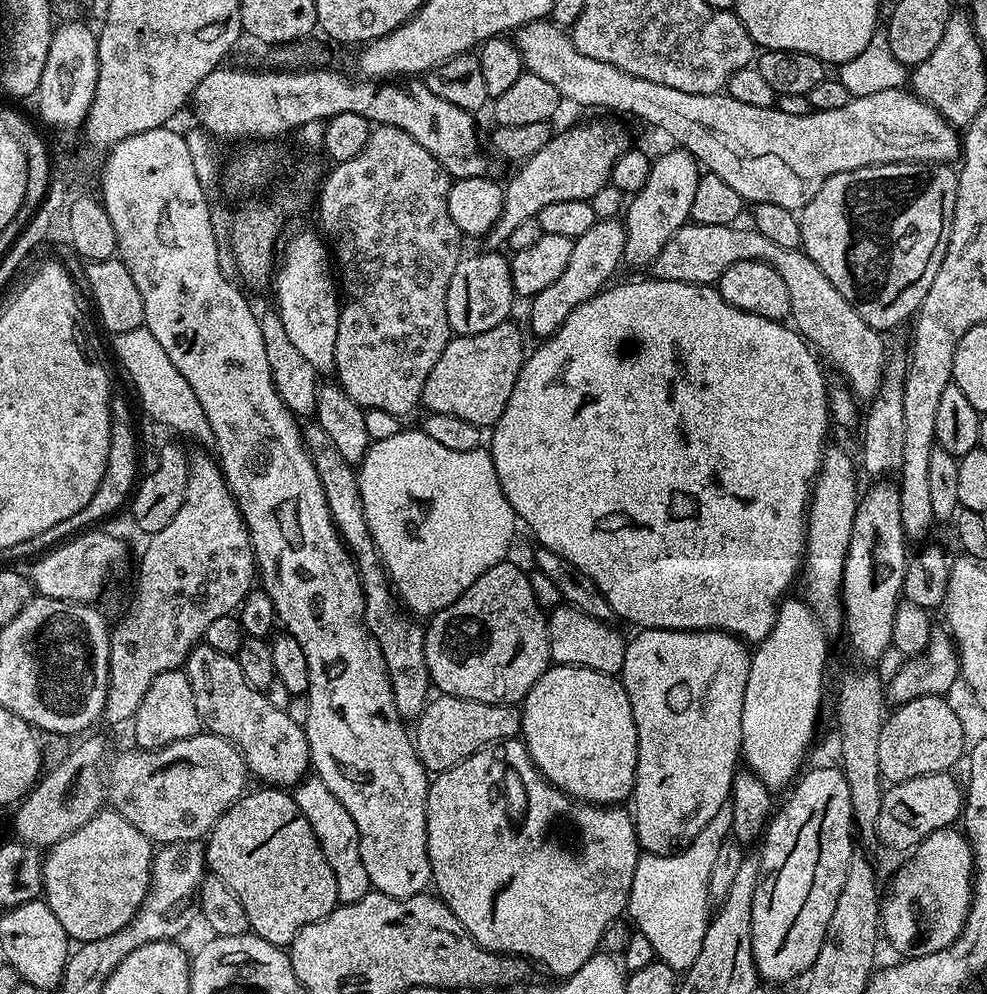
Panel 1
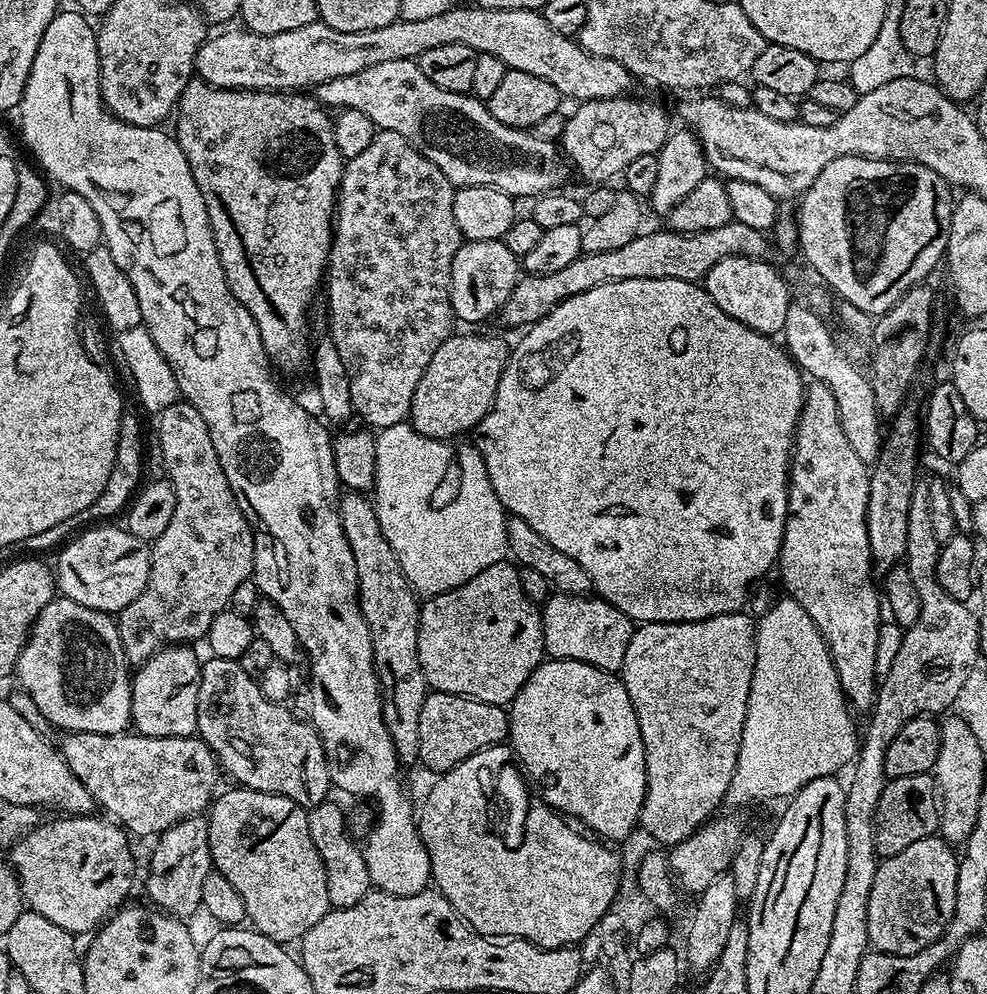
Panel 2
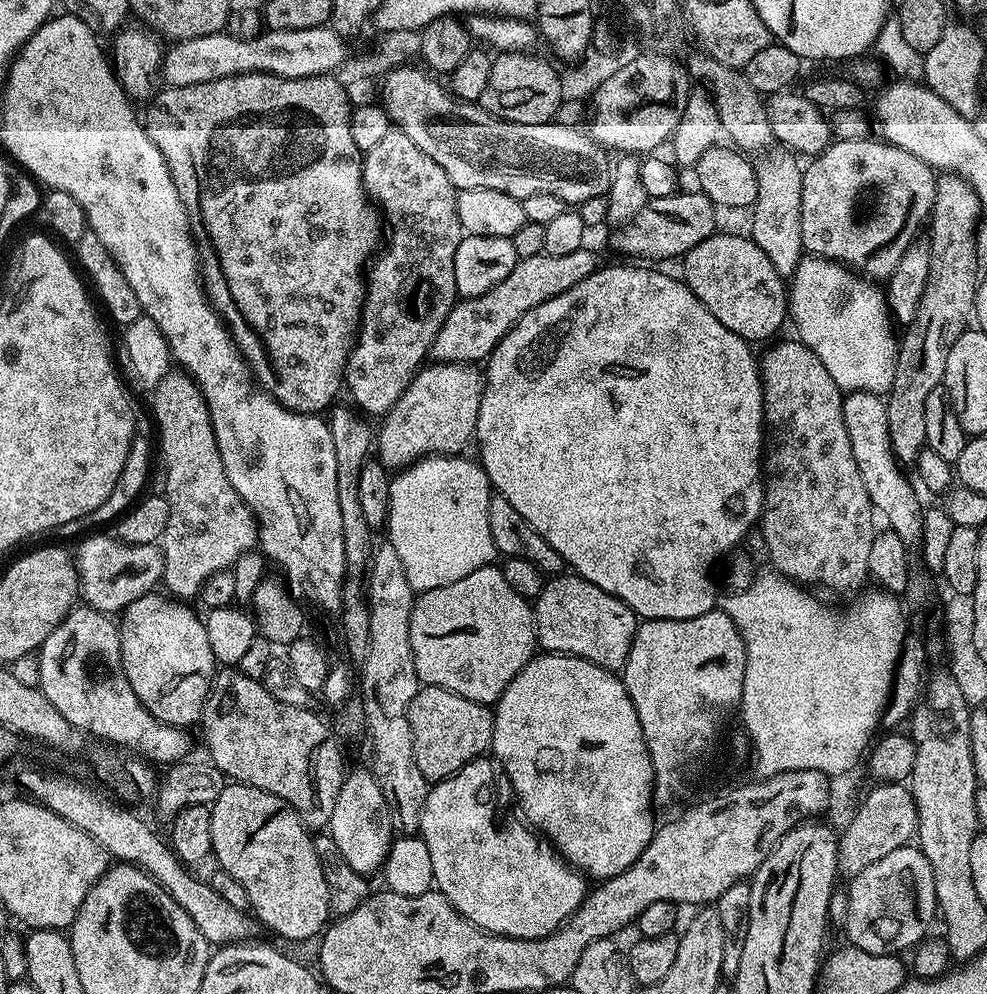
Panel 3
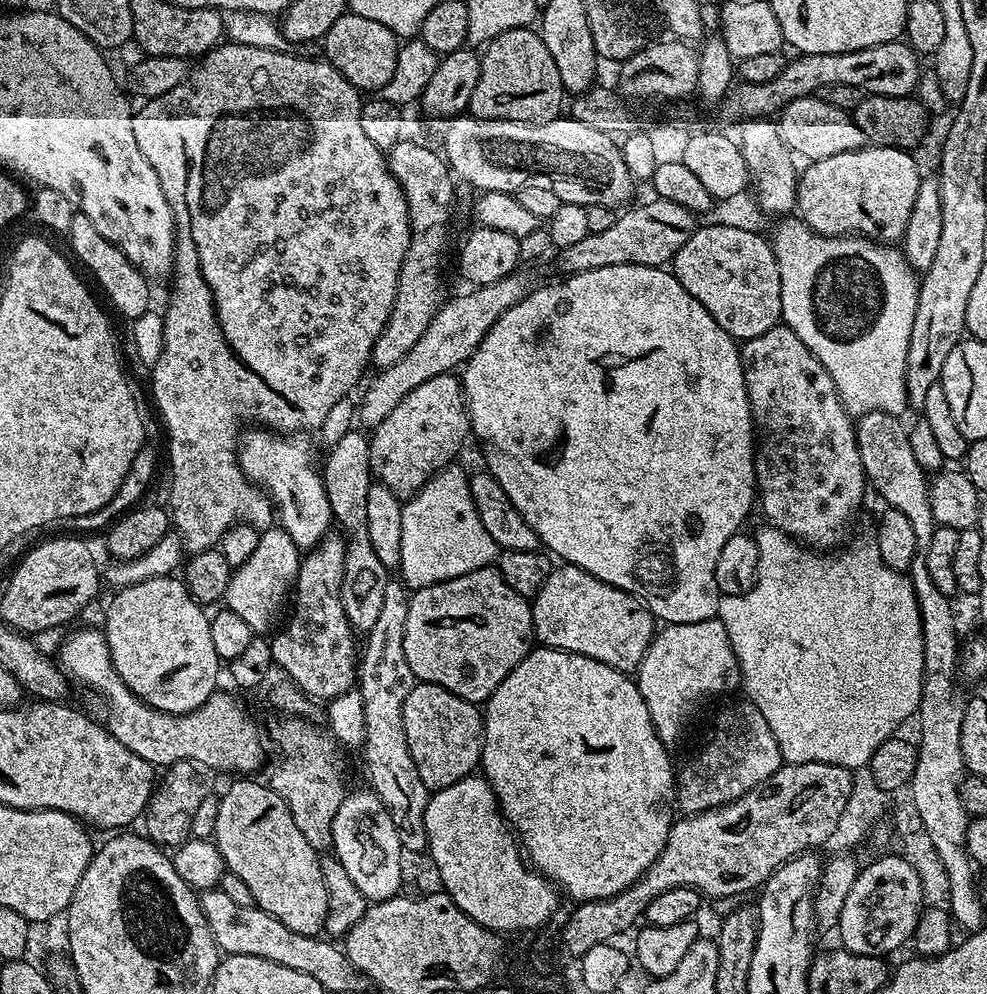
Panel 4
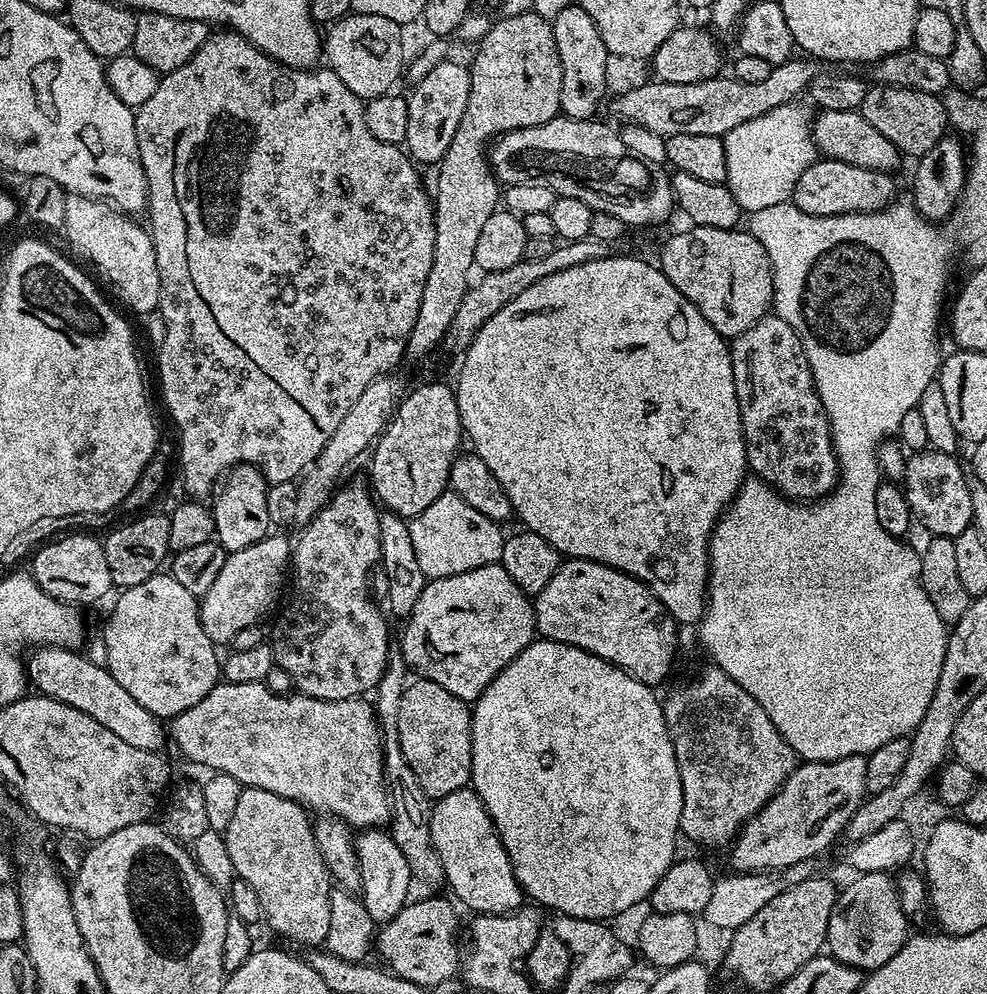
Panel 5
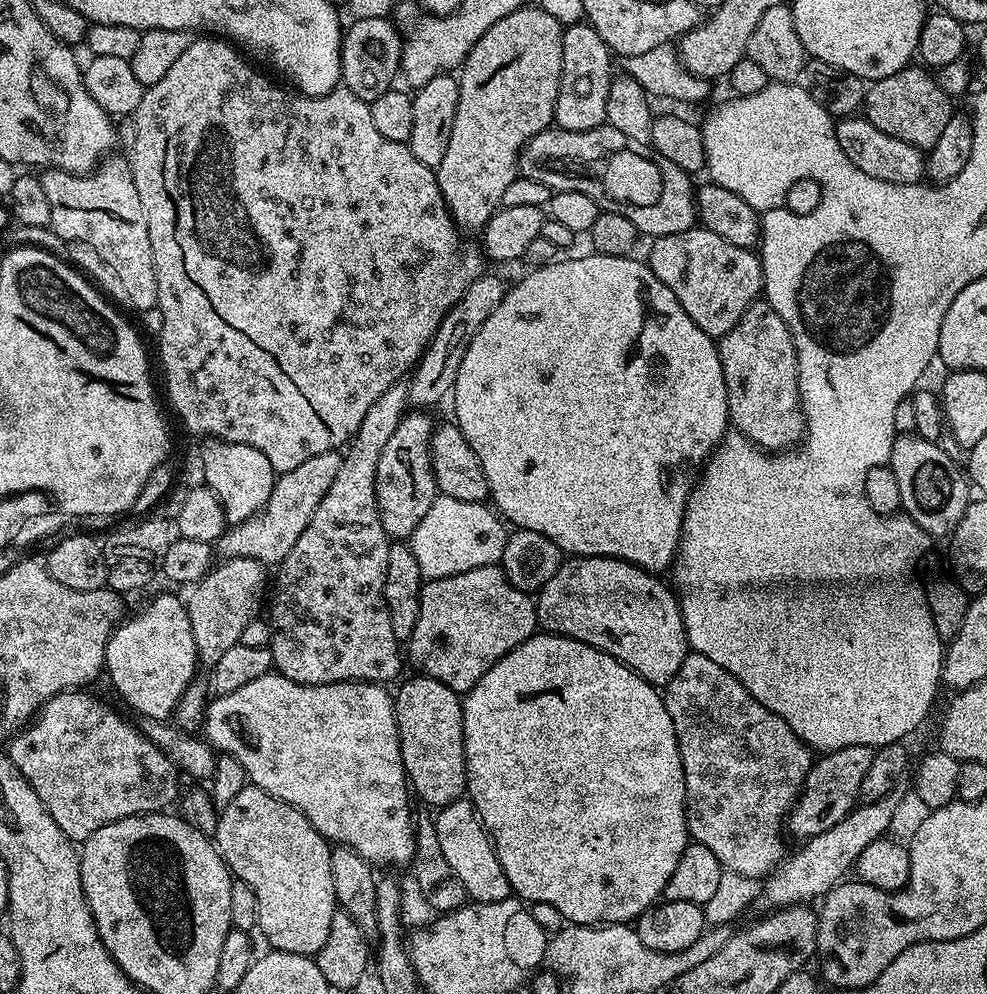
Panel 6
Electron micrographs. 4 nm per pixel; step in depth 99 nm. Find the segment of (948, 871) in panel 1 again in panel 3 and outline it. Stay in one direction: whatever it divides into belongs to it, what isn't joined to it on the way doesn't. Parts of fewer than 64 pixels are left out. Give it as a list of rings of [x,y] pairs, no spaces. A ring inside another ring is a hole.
[[[905,846],[878,858],[874,866],[866,866],[851,877],[847,887],[847,943],[870,954],[895,956],[907,953],[929,935],[932,919],[937,919],[934,870],[916,846]]]

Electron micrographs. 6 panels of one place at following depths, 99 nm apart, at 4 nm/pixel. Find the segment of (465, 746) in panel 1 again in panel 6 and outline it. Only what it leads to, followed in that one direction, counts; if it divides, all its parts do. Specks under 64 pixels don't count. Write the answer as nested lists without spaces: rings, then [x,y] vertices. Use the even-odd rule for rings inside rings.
[[[416,674],[400,689],[395,689],[394,703],[396,706],[396,725],[402,750],[402,766],[408,775],[411,791],[432,810],[439,810],[455,800],[461,799],[468,791],[468,767],[464,753],[464,706],[461,697],[450,686],[442,686],[434,678]]]

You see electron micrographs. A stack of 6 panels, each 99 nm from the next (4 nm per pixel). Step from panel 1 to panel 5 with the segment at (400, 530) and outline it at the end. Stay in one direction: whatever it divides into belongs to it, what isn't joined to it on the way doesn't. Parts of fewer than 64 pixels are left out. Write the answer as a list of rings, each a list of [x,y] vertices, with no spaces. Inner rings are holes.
[[[449,490],[426,506],[422,514],[415,516],[410,524],[410,538],[414,542],[414,554],[418,554],[422,574],[428,580],[437,580],[497,563],[506,539],[505,533],[500,533],[500,528],[497,521],[478,514],[470,502]]]

